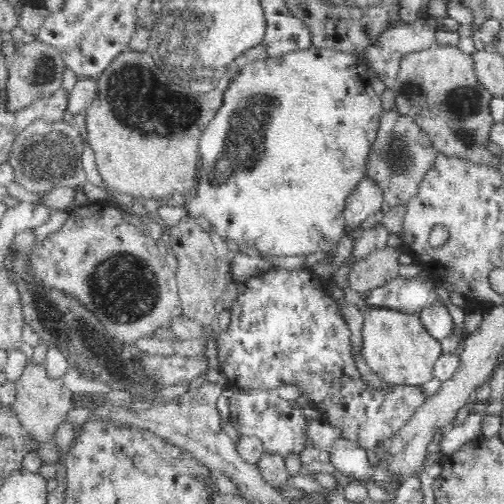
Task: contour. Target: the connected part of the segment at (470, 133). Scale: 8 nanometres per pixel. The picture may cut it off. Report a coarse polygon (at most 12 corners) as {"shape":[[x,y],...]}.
{"shape":[[432,46],[401,58],[392,88],[439,153],[498,167],[493,94],[472,54]]}

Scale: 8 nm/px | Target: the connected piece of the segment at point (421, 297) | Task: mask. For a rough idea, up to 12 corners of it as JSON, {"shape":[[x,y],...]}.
{"shape":[[423,276],[364,293],[371,307],[419,313],[438,302]]}

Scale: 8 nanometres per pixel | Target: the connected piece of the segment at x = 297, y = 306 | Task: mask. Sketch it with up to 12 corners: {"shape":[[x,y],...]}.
{"shape":[[312,271],[237,283],[227,388],[296,384],[364,452],[428,400],[370,390]]}

